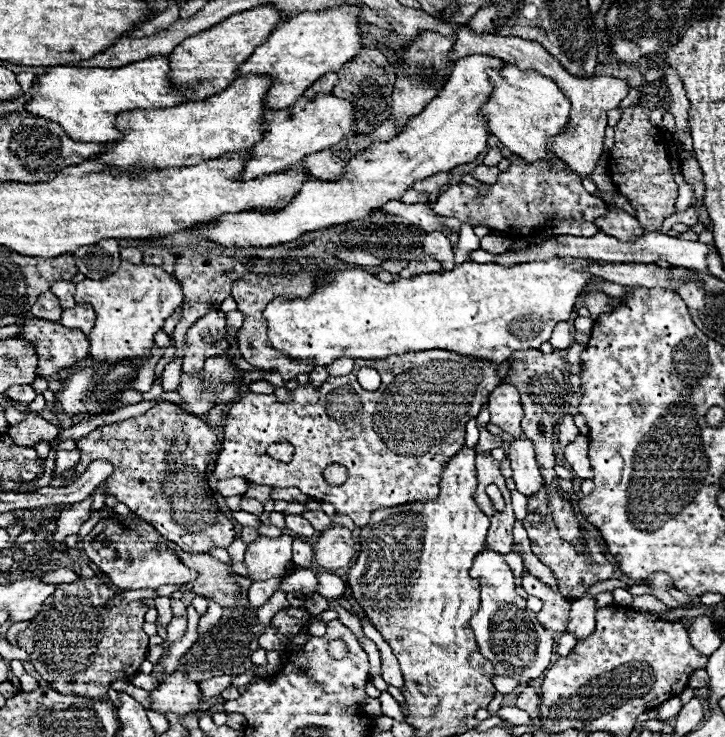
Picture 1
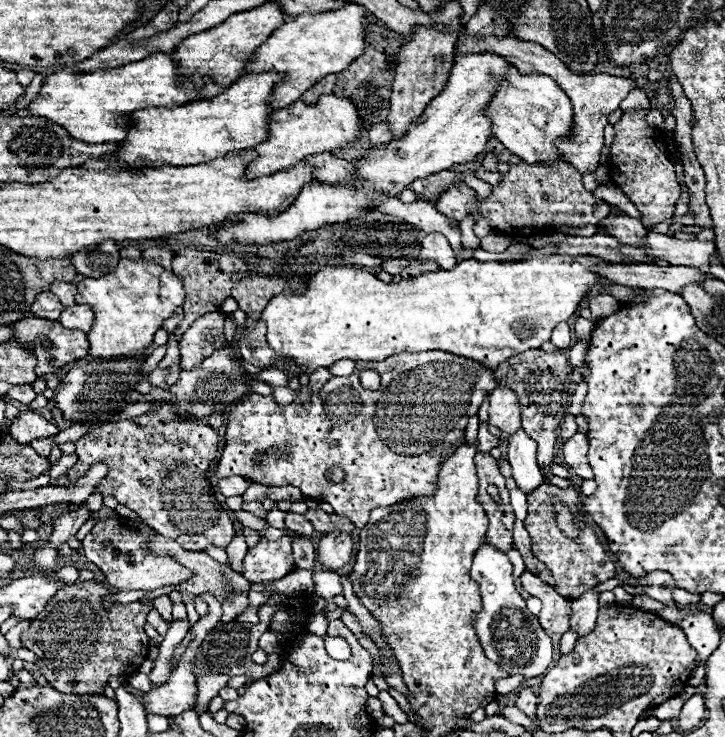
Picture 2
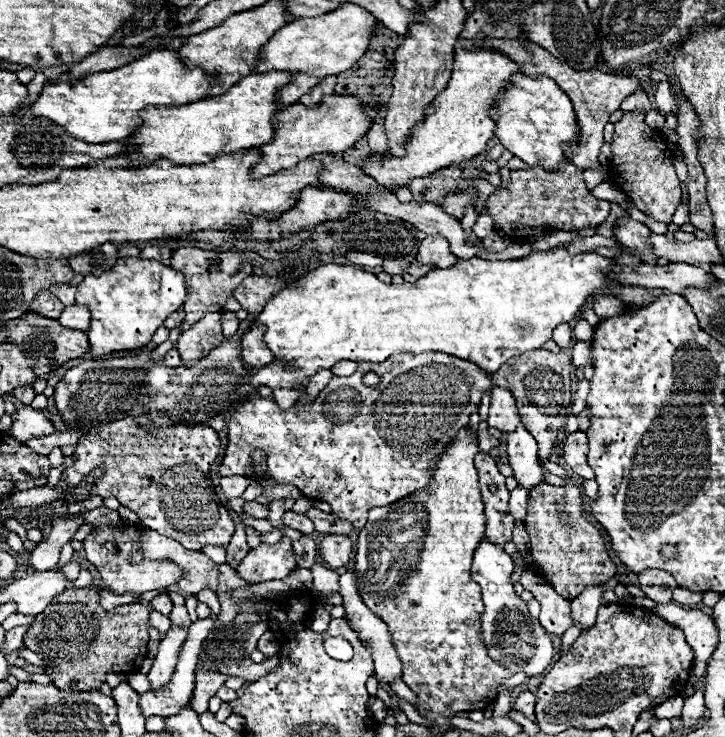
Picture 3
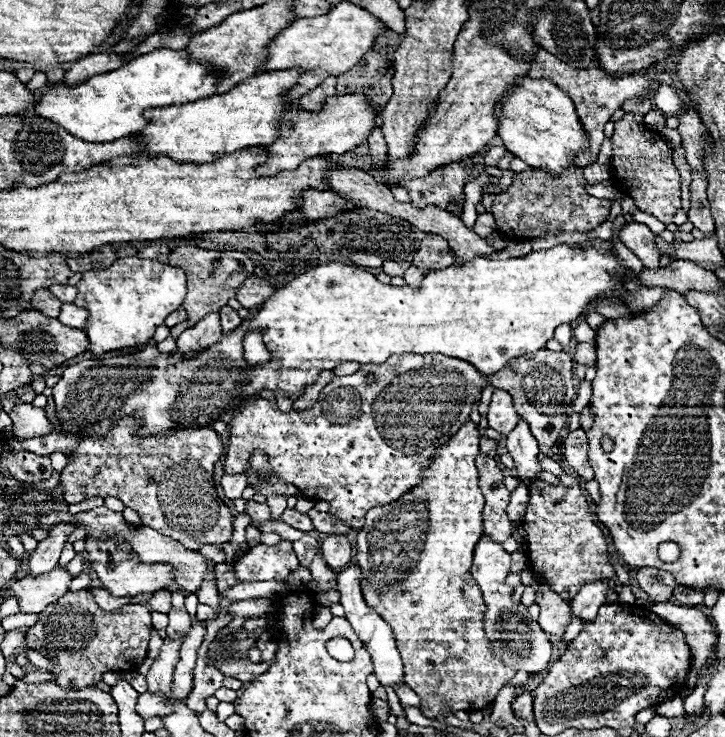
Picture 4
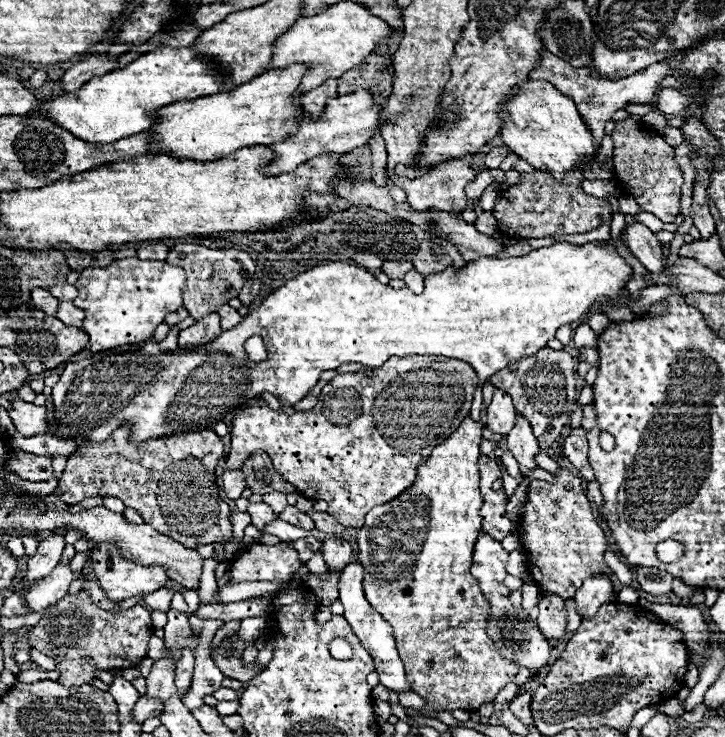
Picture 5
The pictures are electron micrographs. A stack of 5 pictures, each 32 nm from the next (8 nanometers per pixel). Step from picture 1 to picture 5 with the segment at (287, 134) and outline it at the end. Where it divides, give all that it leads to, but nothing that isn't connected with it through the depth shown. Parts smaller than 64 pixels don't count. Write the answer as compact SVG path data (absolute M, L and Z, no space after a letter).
M356 92L356 94L332 98L332 100L328 100L328 106L318 120L312 120L310 114L304 112L300 116L298 132L284 142L272 144L276 158L262 172L268 174L268 176L276 176L276 174L282 174L282 172L294 172L296 166L300 166L306 160L320 156L320 154L352 152L354 148L366 146L368 140L374 136L374 132L378 132L382 128L382 124L384 124L382 106L374 100L372 92Z

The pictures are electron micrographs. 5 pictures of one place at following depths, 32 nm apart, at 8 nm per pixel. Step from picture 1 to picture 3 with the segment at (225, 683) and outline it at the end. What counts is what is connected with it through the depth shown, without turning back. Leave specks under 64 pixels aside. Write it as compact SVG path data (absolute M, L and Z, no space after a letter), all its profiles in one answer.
M198 664L196 668L196 688L190 700L190 708L196 710L198 714L208 710L208 700L216 694L218 688L222 688L226 682L224 674L212 672L212 670L204 670L202 664Z

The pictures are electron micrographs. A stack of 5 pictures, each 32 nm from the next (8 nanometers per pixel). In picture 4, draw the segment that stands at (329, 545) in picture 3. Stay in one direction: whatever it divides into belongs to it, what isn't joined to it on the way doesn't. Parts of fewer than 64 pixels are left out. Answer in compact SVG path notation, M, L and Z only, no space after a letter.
M328 536L322 542L320 552L322 552L324 562L332 570L340 570L340 568L348 566L348 562L352 558L352 546L344 536Z

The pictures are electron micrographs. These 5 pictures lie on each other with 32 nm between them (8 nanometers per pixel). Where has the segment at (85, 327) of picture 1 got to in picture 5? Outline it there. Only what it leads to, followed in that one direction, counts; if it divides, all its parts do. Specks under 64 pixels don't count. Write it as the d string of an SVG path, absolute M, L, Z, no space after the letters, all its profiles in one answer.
M60 302L58 312L56 312L56 318L62 320L64 324L68 324L68 326L80 328L82 326L82 320L84 320L84 310L82 308L76 308L72 302Z

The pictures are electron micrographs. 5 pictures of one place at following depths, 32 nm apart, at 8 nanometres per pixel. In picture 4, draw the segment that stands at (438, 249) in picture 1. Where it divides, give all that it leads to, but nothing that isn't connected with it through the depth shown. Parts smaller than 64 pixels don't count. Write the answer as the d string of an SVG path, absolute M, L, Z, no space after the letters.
M428 234L426 240L422 242L420 250L416 252L412 264L424 272L430 272L434 268L444 270L454 264L454 258L446 252L446 240L442 240L436 234Z

